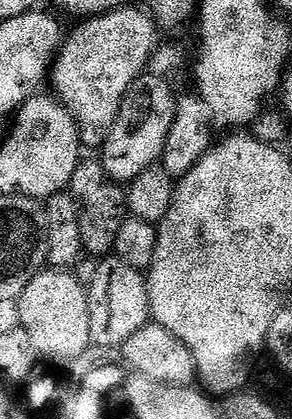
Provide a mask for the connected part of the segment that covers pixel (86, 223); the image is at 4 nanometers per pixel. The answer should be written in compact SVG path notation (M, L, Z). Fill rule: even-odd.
M80 159L69 185L73 202L77 202L77 223L81 230L81 246L91 258L107 258L115 251L117 230L121 230L127 219L127 194L122 183L109 178L98 159Z

